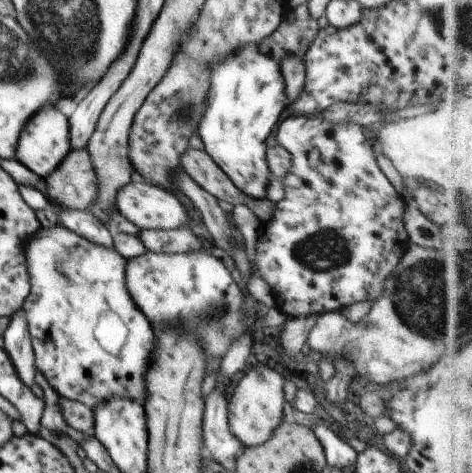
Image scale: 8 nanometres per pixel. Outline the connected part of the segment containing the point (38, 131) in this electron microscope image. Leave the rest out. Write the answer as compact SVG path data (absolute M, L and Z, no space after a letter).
M53 103L47 104L36 111L20 131L17 143L16 159L40 177L46 179L53 171L58 169L60 163L72 150L70 145L69 121Z

